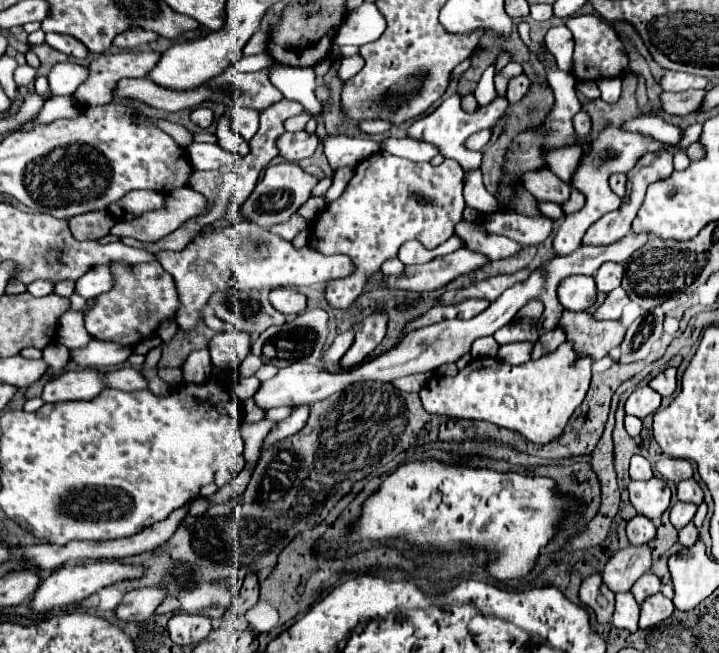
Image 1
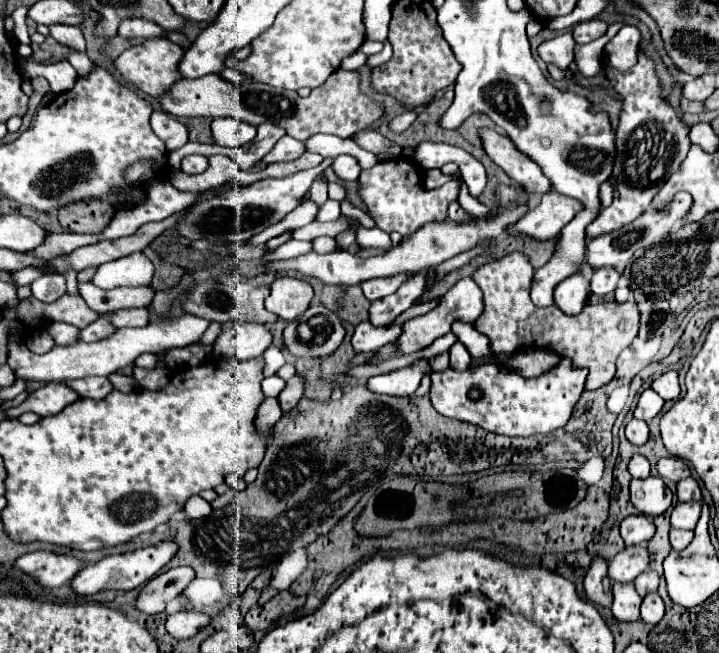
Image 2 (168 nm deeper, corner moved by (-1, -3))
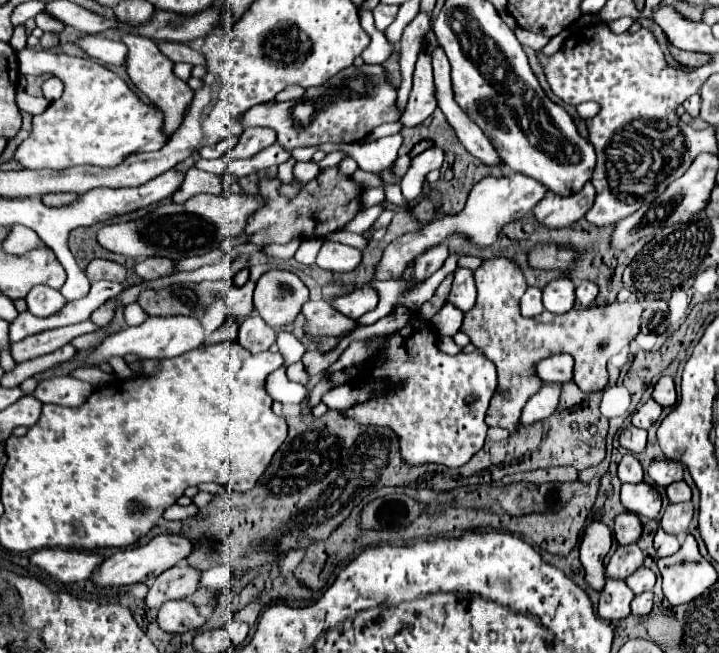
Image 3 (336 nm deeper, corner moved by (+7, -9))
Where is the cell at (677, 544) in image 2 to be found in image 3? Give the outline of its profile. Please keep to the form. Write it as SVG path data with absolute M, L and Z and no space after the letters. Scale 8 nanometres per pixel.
M657 529L655 539L653 539L653 547L657 551L657 557L669 557L669 555L677 553L681 545L679 545L679 539L675 535L669 535L663 529Z

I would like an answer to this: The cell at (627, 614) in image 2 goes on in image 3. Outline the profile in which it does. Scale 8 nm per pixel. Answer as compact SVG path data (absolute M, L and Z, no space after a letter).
M607 579L603 591L601 591L601 599L599 599L599 615L601 619L607 621L615 621L615 619L625 619L631 611L629 611L629 603L633 601L633 591L627 587L625 581L617 581L617 579Z

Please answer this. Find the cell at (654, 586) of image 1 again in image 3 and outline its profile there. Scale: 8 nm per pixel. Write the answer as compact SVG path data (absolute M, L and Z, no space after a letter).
M639 567L633 575L629 575L629 579L625 579L627 581L627 585L629 585L629 589L635 593L635 595L639 595L639 593L643 593L643 591L649 591L649 589L653 589L653 585L655 585L655 573L649 569L649 567Z

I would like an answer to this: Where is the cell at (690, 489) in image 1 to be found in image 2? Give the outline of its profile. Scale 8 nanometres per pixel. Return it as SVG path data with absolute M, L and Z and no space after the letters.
M687 477L677 483L677 499L679 501L701 501L699 483L693 477Z

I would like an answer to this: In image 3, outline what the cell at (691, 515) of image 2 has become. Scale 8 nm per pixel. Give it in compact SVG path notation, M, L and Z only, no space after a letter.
M675 503L665 509L663 519L661 519L661 527L671 535L683 537L689 529L691 519L693 519L693 505L691 503Z

